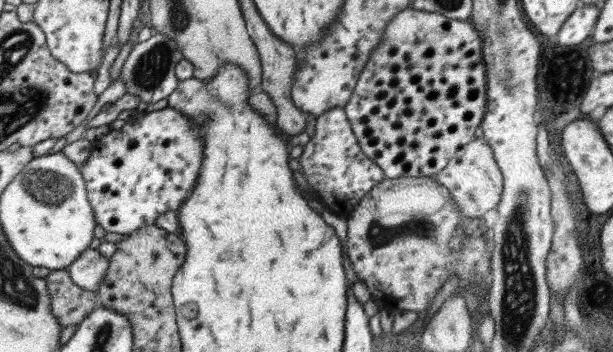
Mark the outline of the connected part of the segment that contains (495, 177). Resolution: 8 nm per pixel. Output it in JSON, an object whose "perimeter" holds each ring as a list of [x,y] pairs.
{"perimeter":[[[483,138],[470,140],[460,146],[456,153],[447,161],[443,170],[433,176],[434,180],[445,187],[449,197],[463,217],[482,218],[491,208],[496,208],[502,191],[502,176],[494,161],[491,148]]]}

